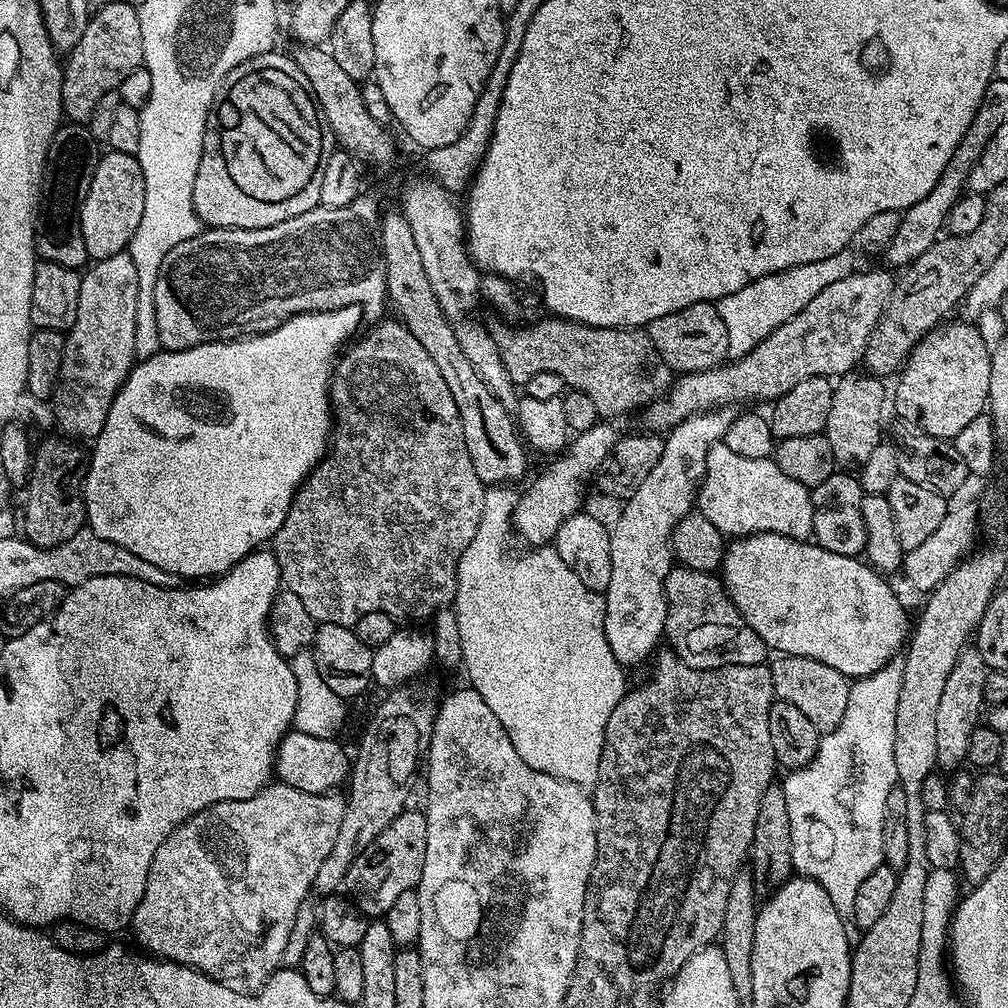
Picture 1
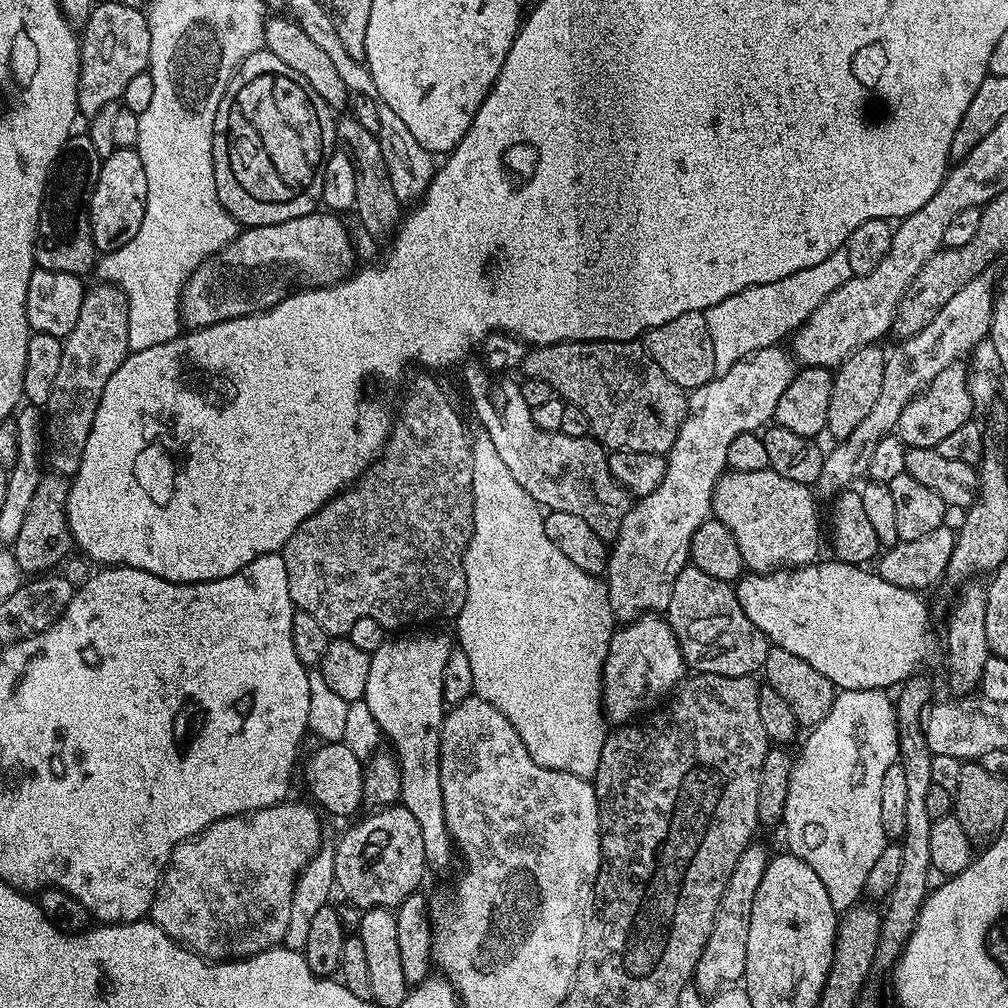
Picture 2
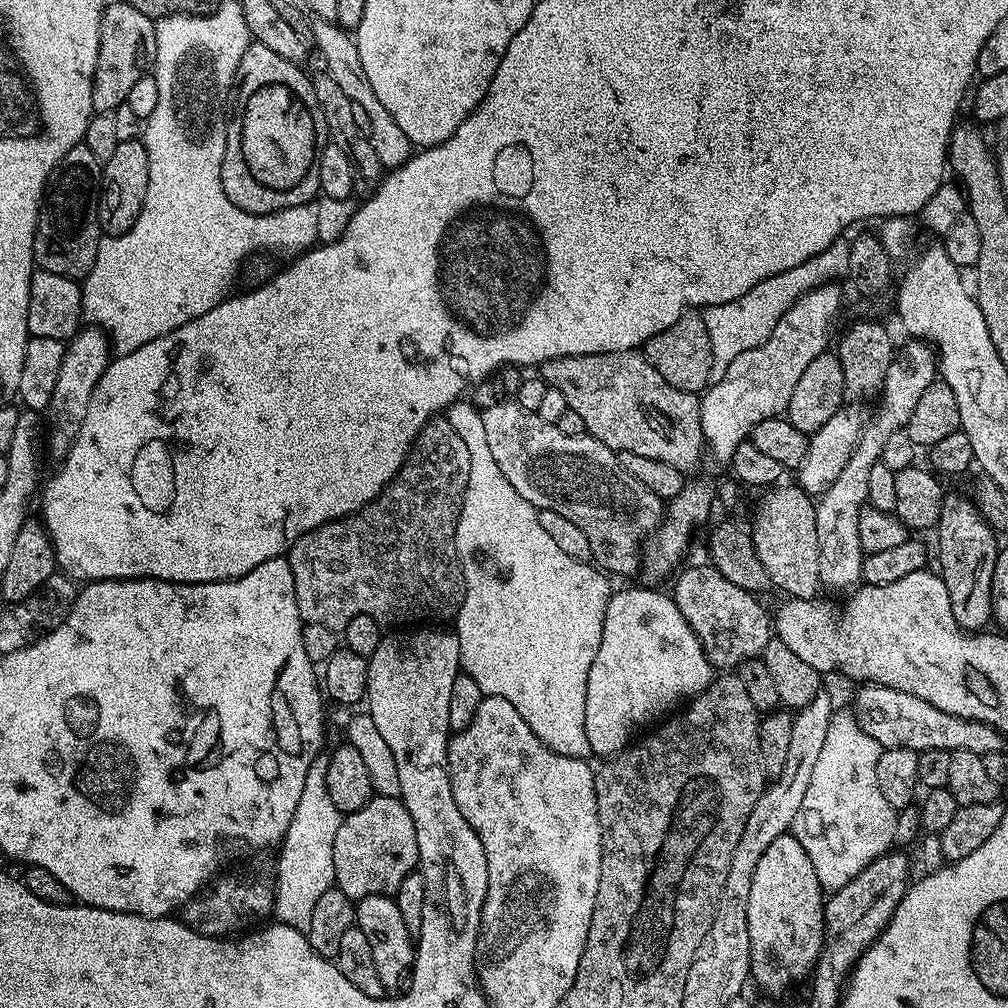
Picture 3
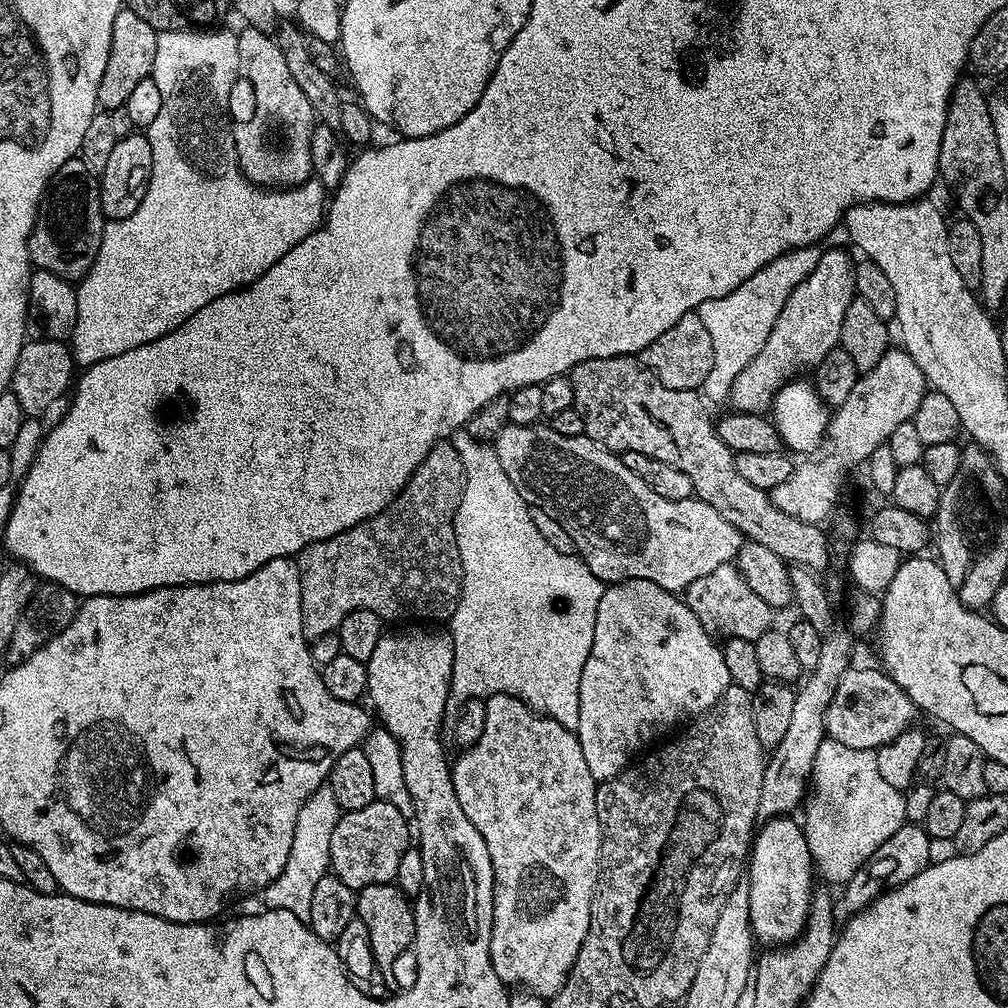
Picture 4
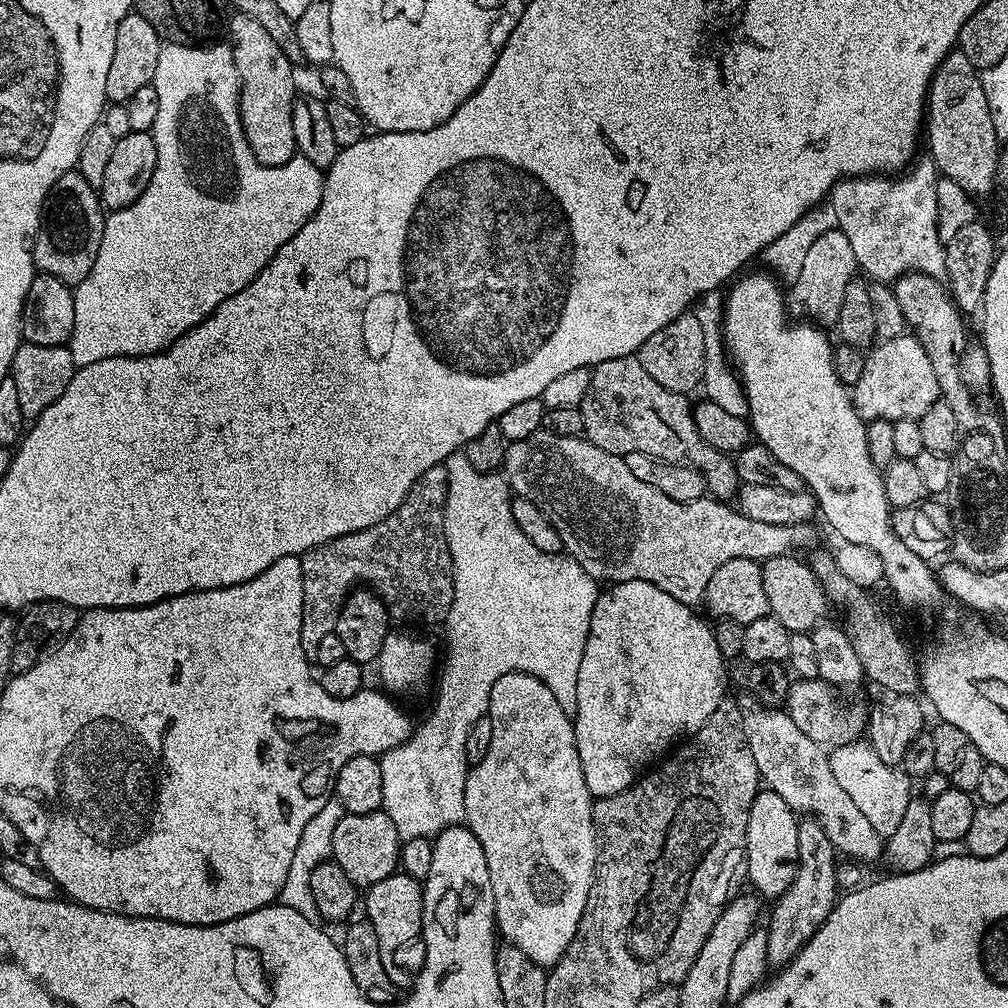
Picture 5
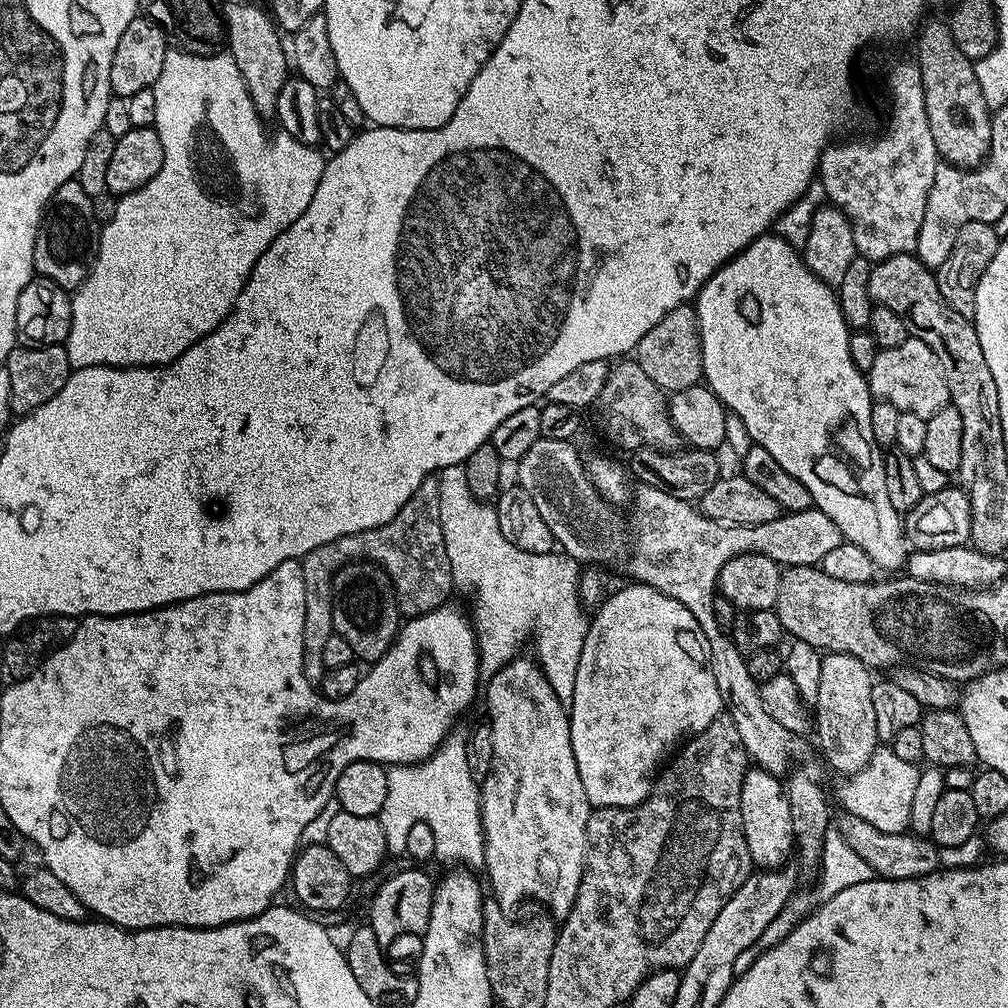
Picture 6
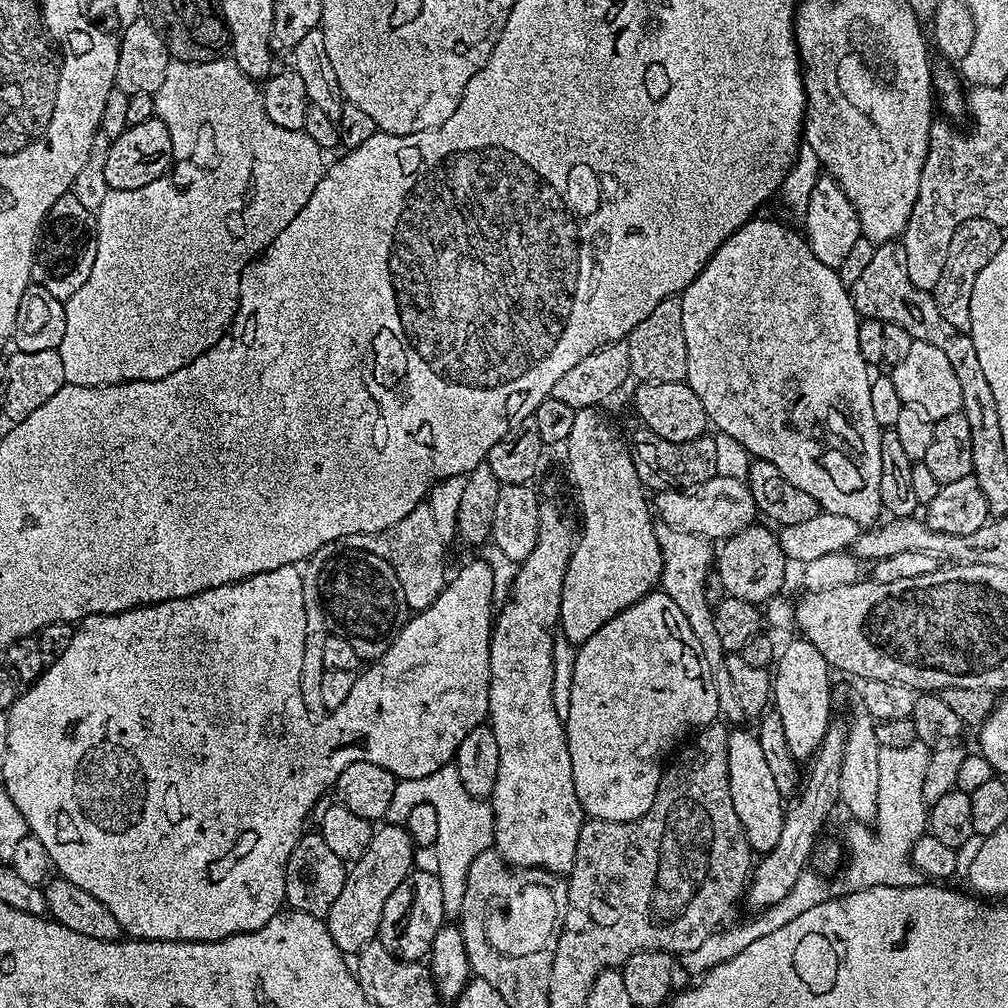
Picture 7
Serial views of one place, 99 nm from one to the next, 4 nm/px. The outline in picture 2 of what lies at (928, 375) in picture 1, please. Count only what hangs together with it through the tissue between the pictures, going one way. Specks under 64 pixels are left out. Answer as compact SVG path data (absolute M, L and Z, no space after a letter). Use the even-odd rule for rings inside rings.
M963 363L951 364L934 382L924 387L923 392L915 396L902 410L895 431L908 448L936 448L942 438L947 438L953 430L958 430L966 421L973 419L974 405L968 389L969 369L963 368Z

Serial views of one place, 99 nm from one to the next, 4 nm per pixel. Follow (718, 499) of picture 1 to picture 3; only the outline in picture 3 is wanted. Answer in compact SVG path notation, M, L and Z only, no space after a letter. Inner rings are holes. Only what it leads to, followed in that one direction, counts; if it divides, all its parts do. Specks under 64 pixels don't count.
M781 483L763 493L760 509L756 512L756 529L750 535L758 562L766 566L769 585L781 588L785 597L794 600L811 600L821 591L818 574L818 526L813 497L795 483Z

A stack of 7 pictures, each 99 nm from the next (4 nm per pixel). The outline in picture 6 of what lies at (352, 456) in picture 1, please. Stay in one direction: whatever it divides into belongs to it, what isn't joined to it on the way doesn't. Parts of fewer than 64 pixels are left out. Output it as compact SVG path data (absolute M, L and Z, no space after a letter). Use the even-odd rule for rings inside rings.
M427 476L422 482L422 486L418 486L418 490L414 490L414 494L410 494L410 498L406 502L406 506L402 506L402 510L398 510L398 514L394 514L394 518L390 518L390 522L386 522L382 526L377 528L371 528L370 530L362 530L358 534L350 534L349 536L343 536L338 538L334 542L330 542L326 546L318 546L314 550L310 550L302 558L302 578L304 579L304 585L306 586L306 614L304 615L304 621L302 622L302 646L304 647L304 673L306 678L313 682L318 682L324 677L325 666L322 662L322 645L326 642L326 638L333 636L332 630L332 573L335 569L341 568L343 564L350 564L353 560L371 560L379 568L383 568L384 573L392 579L392 585L396 587L396 595L400 601L400 610L405 617L411 618L414 616L421 616L427 612L433 612L436 608L443 608L449 603L448 595L454 592L454 585L452 583L452 567L450 562L446 558L446 546L444 545L444 539L442 538L442 522L440 521L440 481L436 476Z

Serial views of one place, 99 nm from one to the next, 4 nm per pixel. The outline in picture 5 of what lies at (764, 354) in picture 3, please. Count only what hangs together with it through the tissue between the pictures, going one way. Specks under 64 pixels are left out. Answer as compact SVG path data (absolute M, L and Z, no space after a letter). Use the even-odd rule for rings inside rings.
M838 227L826 230L826 234L818 234L814 238L810 251L802 265L798 278L790 286L790 308L793 313L801 312L817 326L835 325L838 310L842 310L842 298L846 294L846 286L857 279L858 267L846 234Z

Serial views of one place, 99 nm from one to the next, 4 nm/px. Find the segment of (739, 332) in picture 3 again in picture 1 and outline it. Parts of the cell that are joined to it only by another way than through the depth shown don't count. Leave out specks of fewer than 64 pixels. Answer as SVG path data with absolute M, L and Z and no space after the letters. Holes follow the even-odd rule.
M851 247L843 248L838 254L830 258L822 258L822 262L806 262L802 266L787 268L774 274L766 274L750 286L742 286L742 290L734 290L734 294L726 294L722 299L715 301L718 314L722 322L726 322L726 338L728 339L729 357L744 356L758 342L762 342L782 322L790 322L798 310L806 310L826 286L834 282L842 282L842 278L850 278L857 271L856 256Z

